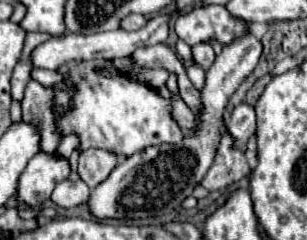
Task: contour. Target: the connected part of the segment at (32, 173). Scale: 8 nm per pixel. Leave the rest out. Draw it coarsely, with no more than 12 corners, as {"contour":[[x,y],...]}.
{"contour":[[36,153],[18,179],[16,199],[48,203],[70,169],[66,159]]}

